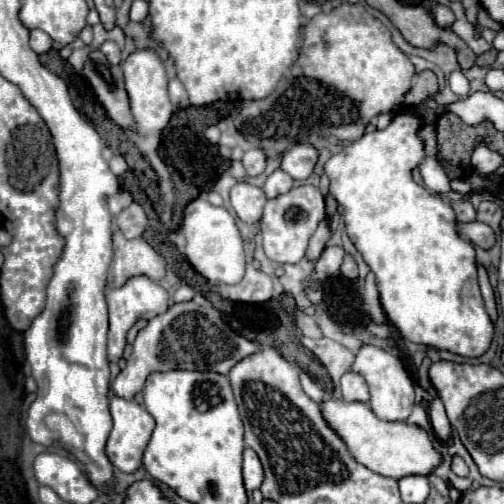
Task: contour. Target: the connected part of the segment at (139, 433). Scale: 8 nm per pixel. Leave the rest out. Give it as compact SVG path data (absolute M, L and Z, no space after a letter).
M113 398L111 400L113 430L107 440L107 456L111 464L121 472L135 472L141 466L143 450L155 428L151 414L135 400Z

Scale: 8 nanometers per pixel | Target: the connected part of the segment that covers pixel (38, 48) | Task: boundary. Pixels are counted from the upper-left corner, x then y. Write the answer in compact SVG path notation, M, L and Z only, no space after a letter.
M31 30L31 48L37 52L37 54L45 54L49 52L53 46L53 40L49 34L45 34L43 30Z

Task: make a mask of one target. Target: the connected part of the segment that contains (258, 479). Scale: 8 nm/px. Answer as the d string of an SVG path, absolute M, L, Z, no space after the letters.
M245 448L243 452L243 480L245 480L245 488L247 492L253 492L255 488L259 488L263 484L263 466L259 462L259 456L255 454L255 450Z

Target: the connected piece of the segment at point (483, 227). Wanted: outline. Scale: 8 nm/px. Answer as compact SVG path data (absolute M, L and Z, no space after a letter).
M465 222L465 224L459 224L457 232L463 238L471 240L473 244L477 244L481 248L491 248L495 244L493 230L487 224L483 224L483 222Z

